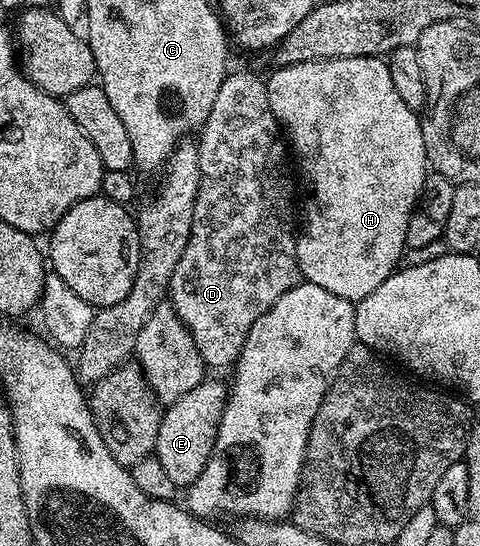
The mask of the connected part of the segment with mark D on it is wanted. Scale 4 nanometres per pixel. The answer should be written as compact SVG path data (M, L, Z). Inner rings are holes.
M229 71L224 77L222 86L218 90L218 98L214 98L214 110L210 110L210 118L206 118L204 127L199 129L198 147L200 150L200 185L196 191L194 202L194 218L190 226L190 242L186 242L186 250L182 250L182 258L178 258L178 266L172 275L172 281L168 287L170 303L178 318L190 330L190 338L194 338L194 346L202 354L205 365L212 368L231 369L240 359L240 351L246 342L246 334L250 334L250 326L286 294L296 284L301 283L302 277L298 258L296 257L296 237L298 235L298 212L292 209L292 176L288 173L288 160L290 164L290 152L286 147L285 137L282 135L281 125L277 124L274 114L270 110L270 98L268 97L268 85L263 79L259 80L252 72Z

